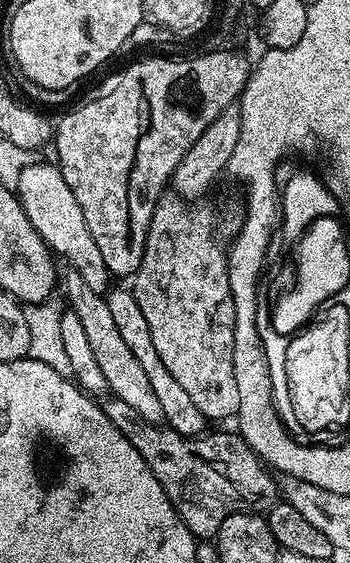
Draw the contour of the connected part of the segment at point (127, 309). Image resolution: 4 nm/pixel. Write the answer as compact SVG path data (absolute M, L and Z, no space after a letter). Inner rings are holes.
M114 287L105 294L105 299L108 303L108 311L112 314L112 320L115 321L116 327L120 327L120 336L124 338L124 344L132 350L132 355L136 355L140 368L148 378L153 393L156 394L160 408L164 410L165 424L185 437L202 436L207 432L208 418L202 414L200 407L196 407L196 403L192 403L192 399L188 399L188 391L184 391L181 383L176 383L176 378L169 373L168 367L164 367L156 346L152 343L152 331L148 327L148 319L144 319L144 314L140 311L140 303L136 303L133 292L129 288Z

